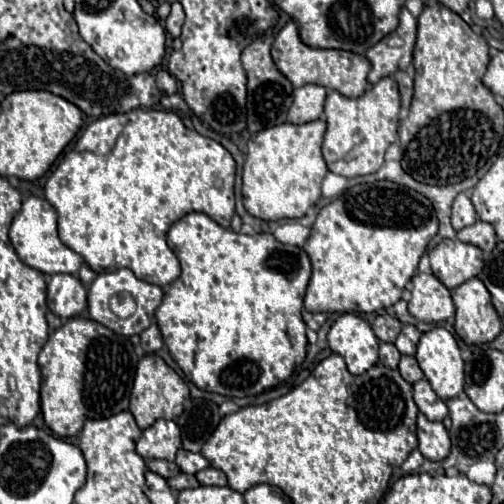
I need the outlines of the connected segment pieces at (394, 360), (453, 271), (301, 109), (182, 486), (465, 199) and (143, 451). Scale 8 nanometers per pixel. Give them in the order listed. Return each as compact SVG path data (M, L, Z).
M382 342L380 344L380 362L388 368L398 368L398 362L400 362L400 352L394 344L388 344L388 342Z
M442 240L428 252L432 274L446 286L456 288L462 282L478 276L484 266L482 250L460 240Z
M306 84L302 88L296 88L294 102L288 112L288 122L304 124L318 120L324 112L324 100L326 100L326 90L318 84Z
M180 472L178 476L168 478L168 486L170 486L174 492L180 492L180 490L186 490L186 488L198 488L200 484L198 484L196 476L190 476L190 474Z
M460 192L452 204L452 226L456 230L462 230L464 226L470 226L474 222L476 222L476 210L470 202L470 196Z
M156 420L150 428L142 432L142 438L136 444L136 452L144 460L150 458L174 460L180 446L182 446L180 428L172 420Z

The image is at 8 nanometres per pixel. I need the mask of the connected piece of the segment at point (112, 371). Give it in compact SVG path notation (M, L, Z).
M70 318L44 344L38 356L42 372L40 406L46 426L70 438L82 430L82 424L92 418L108 418L128 410L128 398L134 382L138 356L132 342L90 318Z

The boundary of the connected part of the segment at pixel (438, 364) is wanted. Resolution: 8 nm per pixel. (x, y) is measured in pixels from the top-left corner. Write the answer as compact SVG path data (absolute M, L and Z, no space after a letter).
M432 328L420 336L416 360L442 400L456 398L462 392L464 360L454 336L446 328Z

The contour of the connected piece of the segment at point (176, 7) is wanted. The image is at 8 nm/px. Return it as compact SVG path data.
M174 2L174 4L172 4L172 12L170 12L168 20L166 20L166 30L168 30L174 38L178 38L178 36L180 36L180 30L182 30L182 24L184 24L184 10L182 10L180 2Z

